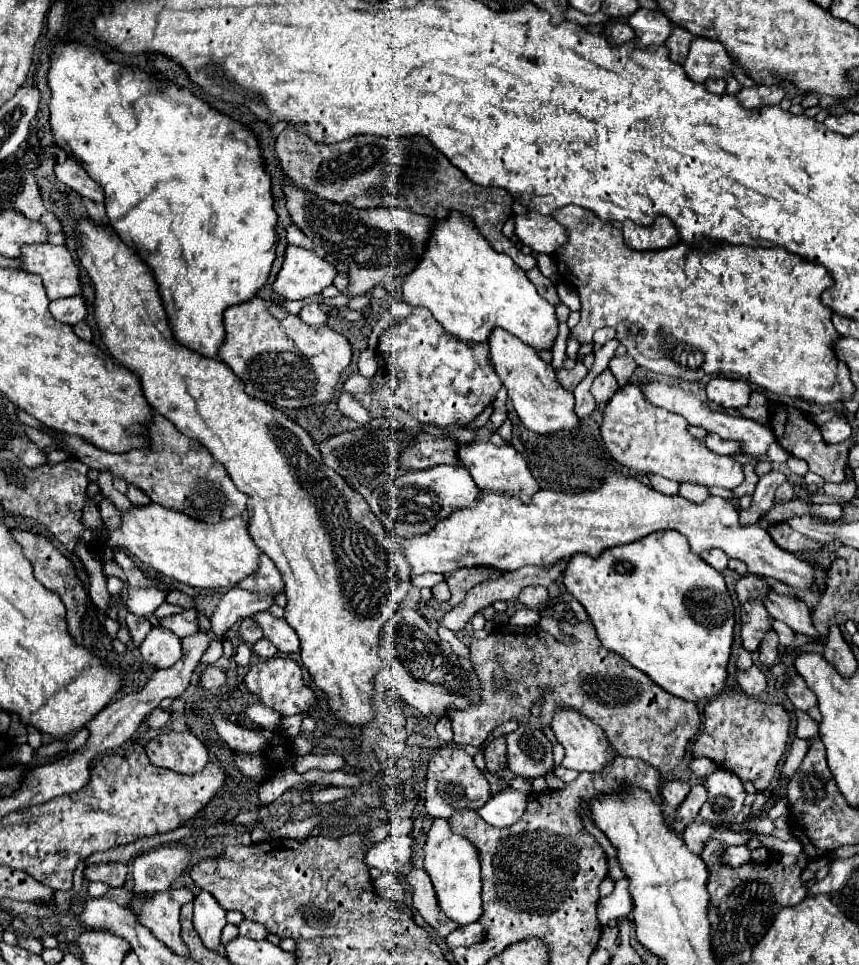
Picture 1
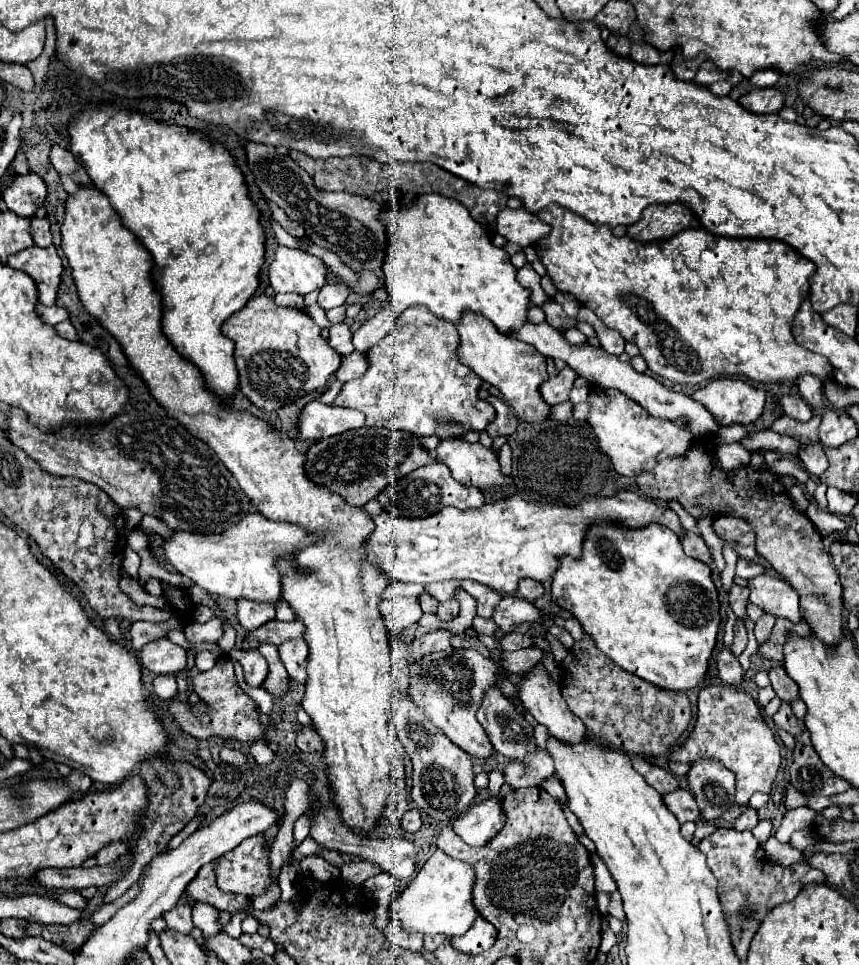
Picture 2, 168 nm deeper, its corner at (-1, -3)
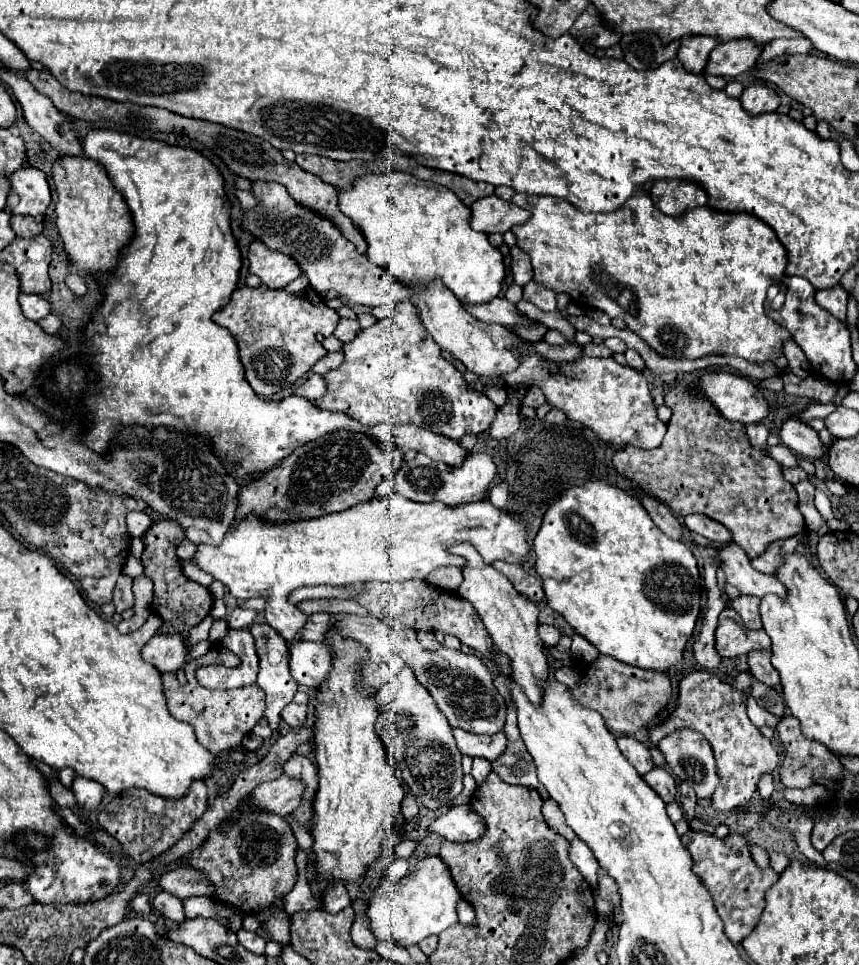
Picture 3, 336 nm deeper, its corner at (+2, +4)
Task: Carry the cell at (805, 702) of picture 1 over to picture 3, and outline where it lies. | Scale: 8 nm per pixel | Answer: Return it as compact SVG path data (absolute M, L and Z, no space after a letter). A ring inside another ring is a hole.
M769 649L749 651L747 665L749 665L749 671L751 671L759 681L763 681L765 685L769 685L769 687L779 685L779 673L777 673L777 671L773 669L773 665L771 665L771 651L769 651Z

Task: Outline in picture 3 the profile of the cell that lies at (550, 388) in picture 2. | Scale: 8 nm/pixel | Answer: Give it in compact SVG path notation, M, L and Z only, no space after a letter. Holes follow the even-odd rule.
M531 387L531 389L527 391L527 395L523 397L523 403L535 409L535 407L539 407L539 405L545 403L545 395L543 395L543 391L541 391L539 387Z

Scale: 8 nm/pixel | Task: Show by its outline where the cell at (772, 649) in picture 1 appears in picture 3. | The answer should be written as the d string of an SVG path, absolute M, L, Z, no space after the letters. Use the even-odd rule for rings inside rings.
M739 595L731 601L731 607L741 615L745 627L749 629L761 629L761 617L759 617L759 599L749 595Z

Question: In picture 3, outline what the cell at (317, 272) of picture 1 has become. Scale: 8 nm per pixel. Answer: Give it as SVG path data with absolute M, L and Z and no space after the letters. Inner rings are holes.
M253 241L249 245L247 261L249 271L255 273L269 289L283 289L301 275L299 265L289 255L271 251L261 241Z

